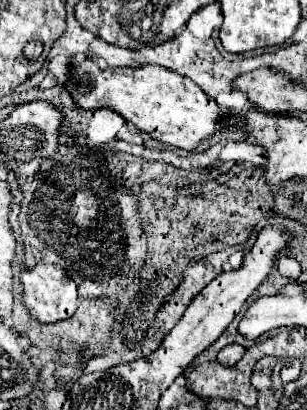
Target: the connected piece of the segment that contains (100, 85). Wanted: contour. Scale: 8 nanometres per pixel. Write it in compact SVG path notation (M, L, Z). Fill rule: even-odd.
M76 58L70 64L68 76L70 80L64 84L64 88L80 108L110 108L140 132L148 132L152 138L184 150L194 150L202 140L216 132L216 124L224 116L236 114L230 108L220 108L214 98L210 98L194 80L160 66L118 66L102 70L92 58Z

